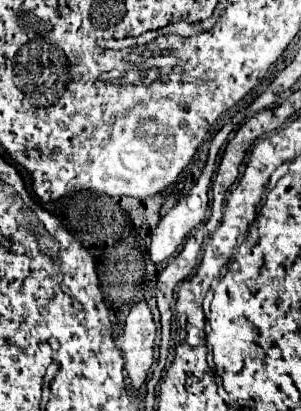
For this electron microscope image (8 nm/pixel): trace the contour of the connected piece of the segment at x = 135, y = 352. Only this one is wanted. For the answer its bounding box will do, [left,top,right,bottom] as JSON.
[121,300,157,386]

